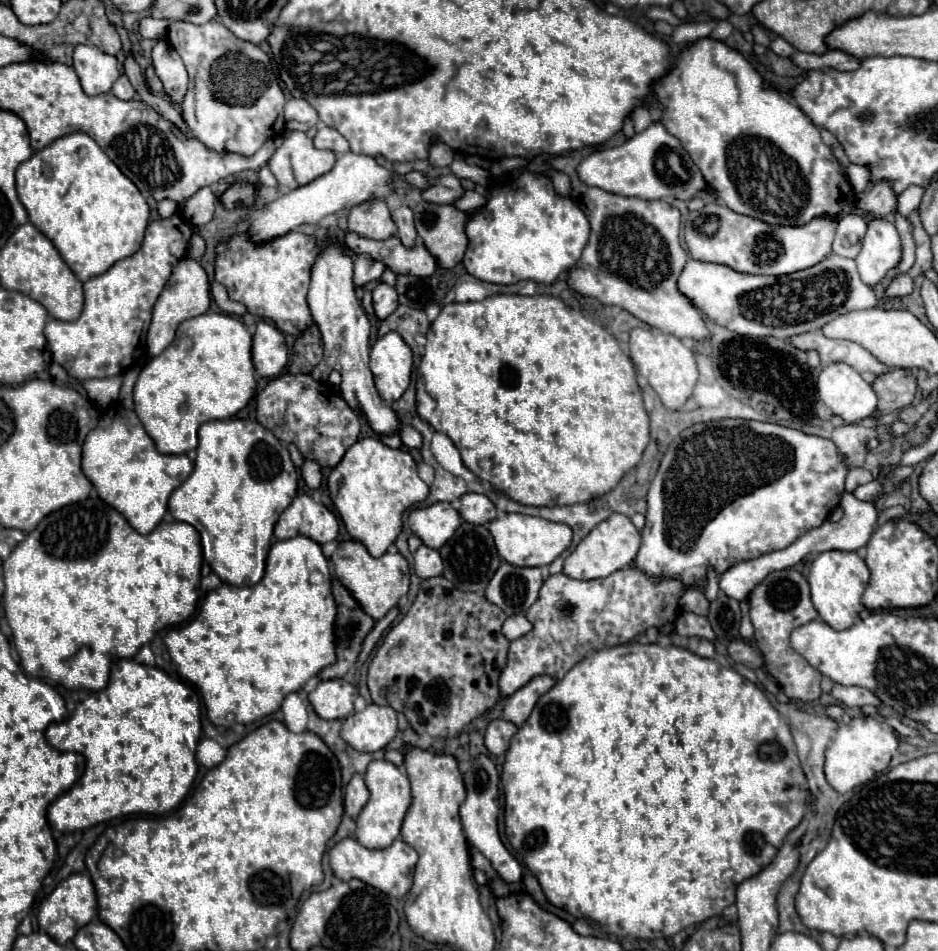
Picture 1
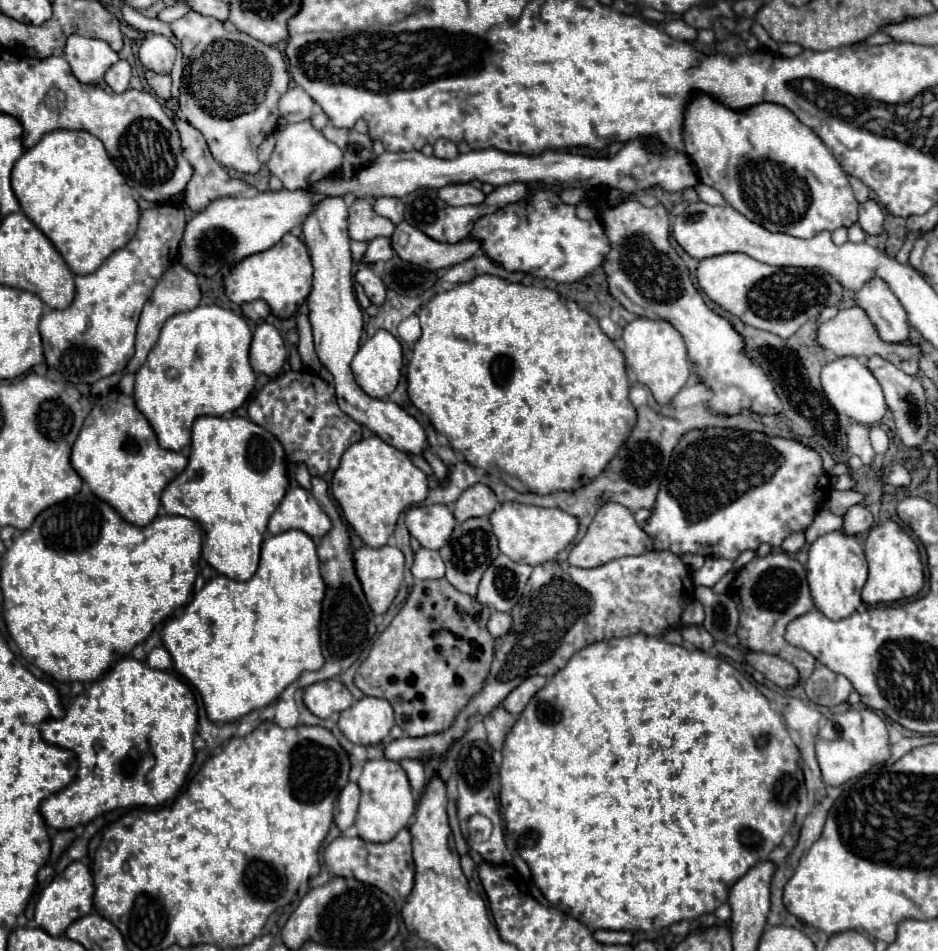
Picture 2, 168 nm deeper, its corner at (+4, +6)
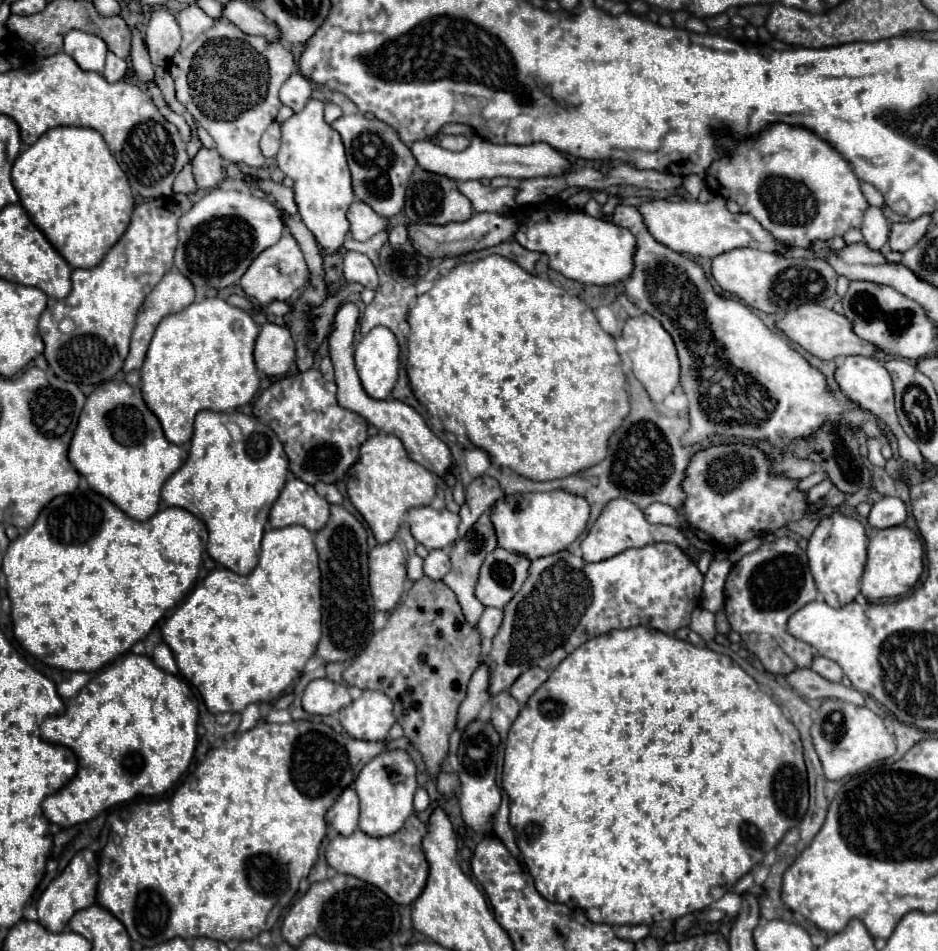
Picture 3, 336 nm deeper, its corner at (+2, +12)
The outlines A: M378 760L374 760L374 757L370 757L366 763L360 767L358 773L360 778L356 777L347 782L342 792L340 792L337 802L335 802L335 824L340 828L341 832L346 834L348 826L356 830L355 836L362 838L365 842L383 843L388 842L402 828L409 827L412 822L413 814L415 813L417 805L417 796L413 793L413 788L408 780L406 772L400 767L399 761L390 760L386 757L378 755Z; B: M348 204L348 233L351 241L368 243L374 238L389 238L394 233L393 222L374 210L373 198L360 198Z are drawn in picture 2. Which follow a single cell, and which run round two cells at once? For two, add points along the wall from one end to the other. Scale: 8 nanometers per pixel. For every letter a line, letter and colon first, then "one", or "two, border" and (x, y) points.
A: two, border (355, 778), (360, 790), (360, 797), (354, 827)
B: one

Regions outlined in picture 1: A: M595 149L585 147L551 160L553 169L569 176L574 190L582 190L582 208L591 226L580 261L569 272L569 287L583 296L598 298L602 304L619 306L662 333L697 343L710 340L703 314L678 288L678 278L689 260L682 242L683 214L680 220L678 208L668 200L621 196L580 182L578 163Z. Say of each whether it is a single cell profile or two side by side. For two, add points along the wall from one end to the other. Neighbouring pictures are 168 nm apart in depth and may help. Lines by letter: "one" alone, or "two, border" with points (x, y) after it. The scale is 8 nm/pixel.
A: one

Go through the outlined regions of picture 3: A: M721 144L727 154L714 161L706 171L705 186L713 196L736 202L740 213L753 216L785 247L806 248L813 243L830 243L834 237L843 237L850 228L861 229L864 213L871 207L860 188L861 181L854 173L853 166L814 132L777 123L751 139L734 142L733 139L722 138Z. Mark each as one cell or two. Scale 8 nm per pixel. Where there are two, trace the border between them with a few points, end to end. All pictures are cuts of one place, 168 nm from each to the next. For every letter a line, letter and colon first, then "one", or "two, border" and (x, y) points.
A: one

